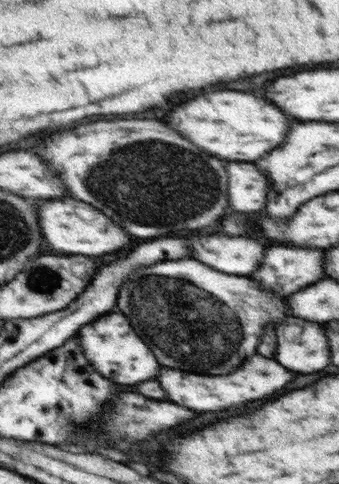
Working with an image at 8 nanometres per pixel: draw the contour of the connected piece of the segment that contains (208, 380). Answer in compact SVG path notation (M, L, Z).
M251 357L243 369L235 369L227 377L199 377L195 373L181 373L177 369L165 369L159 373L157 381L161 383L163 391L167 393L167 401L173 401L181 407L195 409L195 411L223 411L223 409L243 409L253 401L267 401L275 397L275 391L281 391L289 381L295 379L295 373L287 371L273 359L265 357Z

